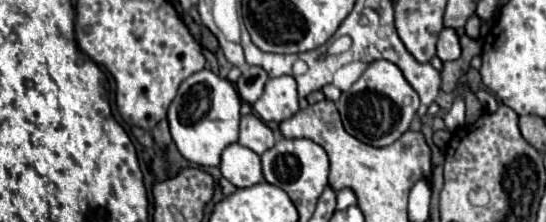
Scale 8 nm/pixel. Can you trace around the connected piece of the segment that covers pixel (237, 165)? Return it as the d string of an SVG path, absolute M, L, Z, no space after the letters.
M231 143L221 153L219 169L227 181L231 181L235 187L249 187L257 181L263 181L261 173L261 159L251 149L241 147L239 143Z

